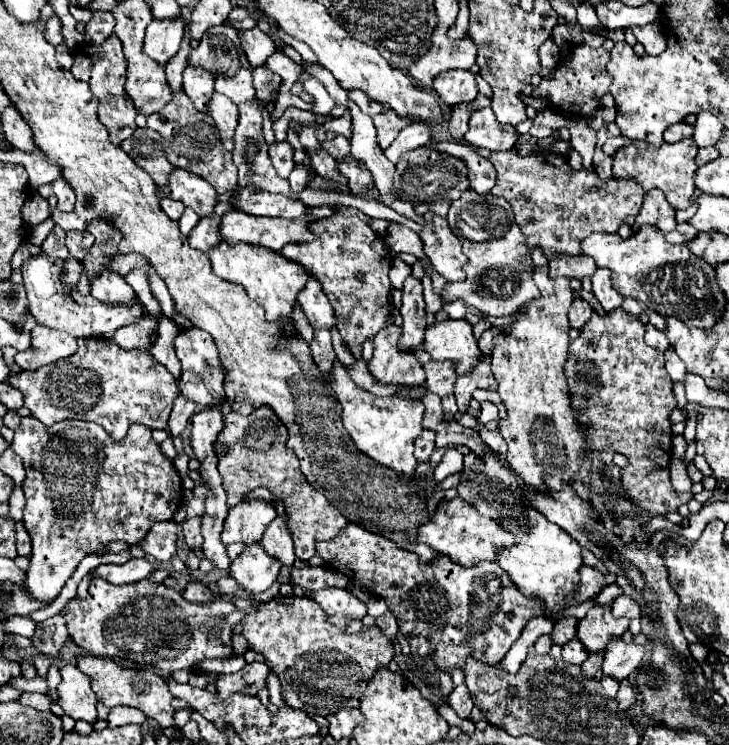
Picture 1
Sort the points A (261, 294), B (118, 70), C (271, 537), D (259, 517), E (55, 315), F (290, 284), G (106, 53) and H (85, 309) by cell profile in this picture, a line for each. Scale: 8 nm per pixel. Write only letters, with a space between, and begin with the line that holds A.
A F
B G
C
D
E H

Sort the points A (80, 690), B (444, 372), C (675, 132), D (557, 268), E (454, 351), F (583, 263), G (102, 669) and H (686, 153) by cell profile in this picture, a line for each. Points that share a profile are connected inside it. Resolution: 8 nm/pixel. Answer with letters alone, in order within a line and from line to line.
A
B
C
D F
E
G
H

